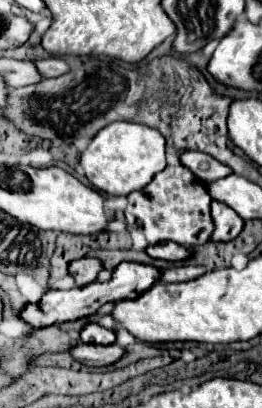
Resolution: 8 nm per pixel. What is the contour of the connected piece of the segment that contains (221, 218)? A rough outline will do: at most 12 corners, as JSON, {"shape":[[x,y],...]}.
{"shape":[[212,200],[212,240],[238,236],[244,220],[226,204]]}

